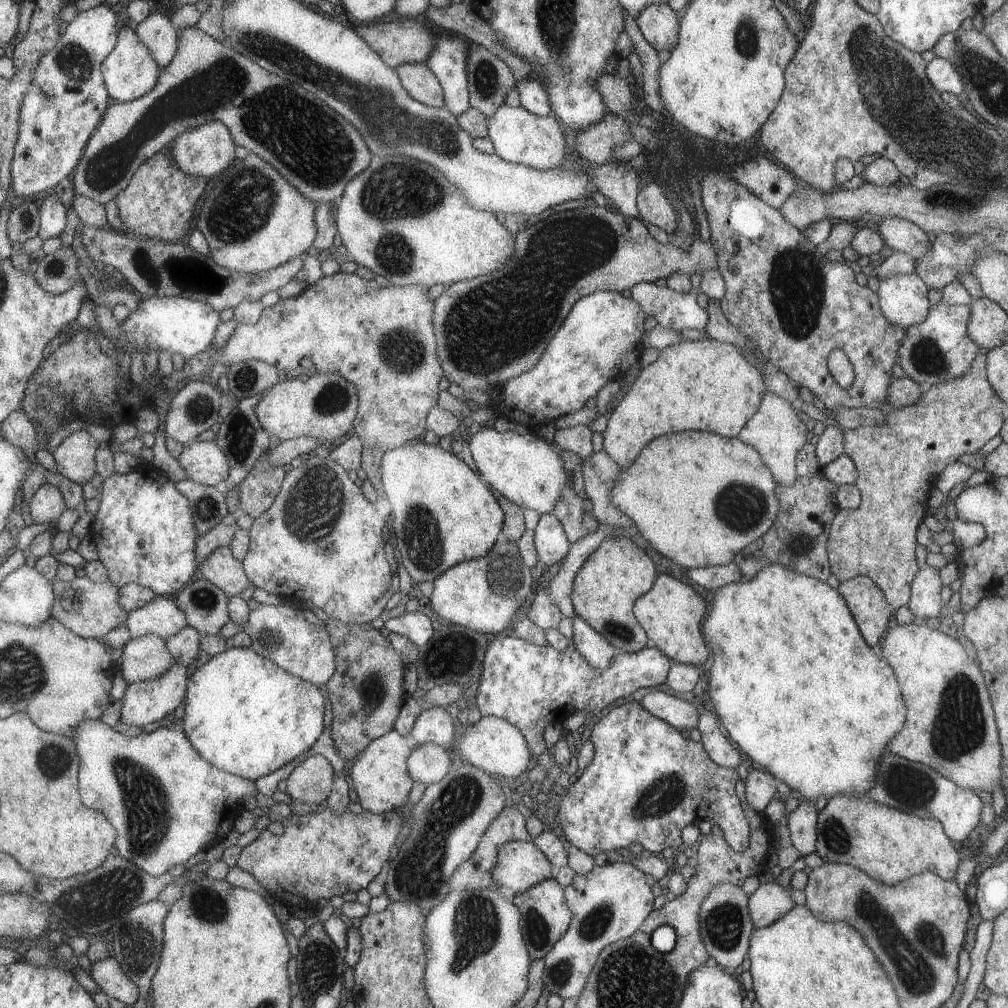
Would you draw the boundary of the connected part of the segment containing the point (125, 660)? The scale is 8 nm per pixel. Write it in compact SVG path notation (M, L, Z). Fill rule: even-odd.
M153 635L130 638L122 650L121 674L132 683L159 678L175 662L164 640Z

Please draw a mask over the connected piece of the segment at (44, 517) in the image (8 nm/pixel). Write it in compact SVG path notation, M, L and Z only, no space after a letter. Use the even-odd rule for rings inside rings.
M42 484L37 494L31 498L30 516L35 523L57 522L65 509L65 494L55 484Z

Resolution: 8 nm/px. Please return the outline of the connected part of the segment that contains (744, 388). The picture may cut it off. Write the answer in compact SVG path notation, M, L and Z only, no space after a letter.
M709 336L695 342L682 340L679 344L667 346L659 351L654 362L640 369L629 390L610 415L606 416L606 427L602 432L602 449L622 469L629 468L649 442L667 433L703 430L729 439L736 437L745 422L757 412L765 392L762 375L758 368L751 366L741 356L736 345L721 343Z

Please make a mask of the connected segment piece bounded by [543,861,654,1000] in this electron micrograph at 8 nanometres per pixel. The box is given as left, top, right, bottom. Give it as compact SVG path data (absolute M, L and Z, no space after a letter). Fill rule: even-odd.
M616 861L603 863L601 866L593 865L587 874L575 875L571 884L564 887L564 898L572 912L571 922L565 934L557 940L552 950L544 956L543 989L546 994L557 994L562 1000L565 998L578 998L588 980L589 971L596 962L597 955L608 946L632 935L640 927L648 914L653 910L654 896L649 886L643 880L640 869L633 865Z

